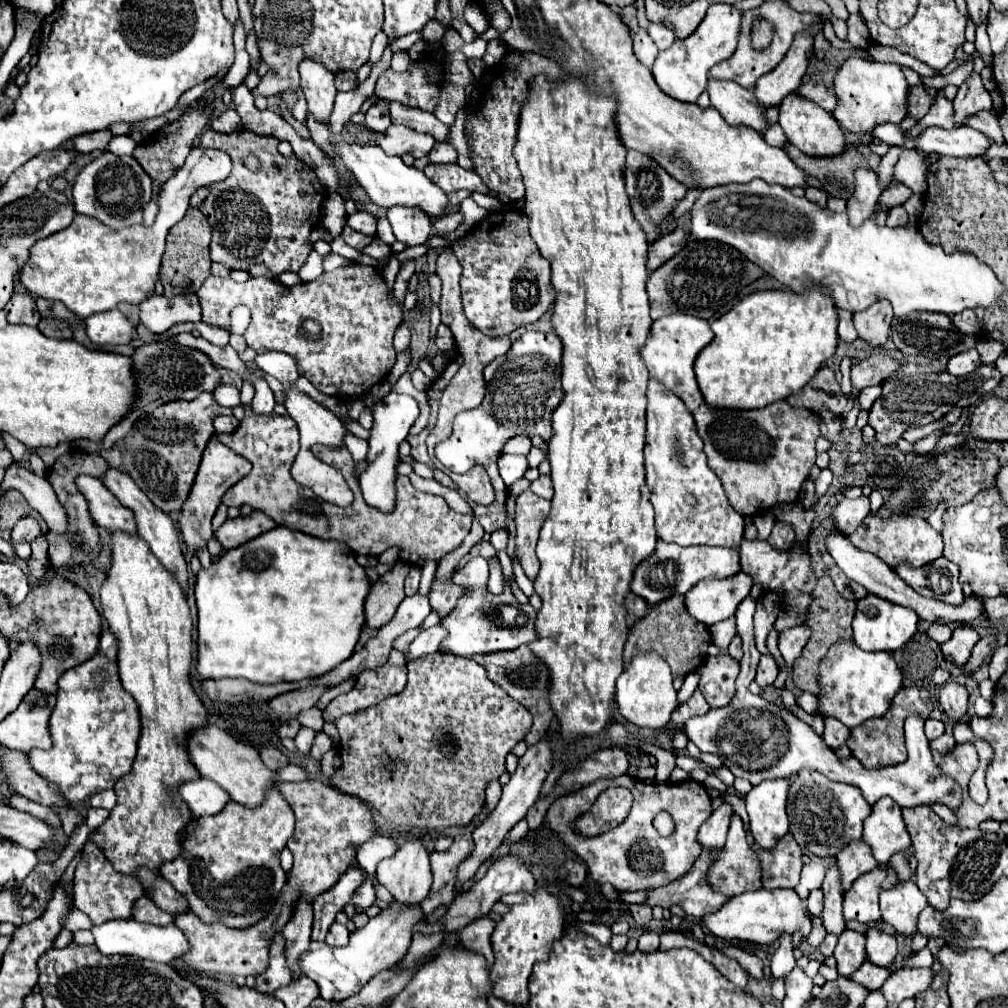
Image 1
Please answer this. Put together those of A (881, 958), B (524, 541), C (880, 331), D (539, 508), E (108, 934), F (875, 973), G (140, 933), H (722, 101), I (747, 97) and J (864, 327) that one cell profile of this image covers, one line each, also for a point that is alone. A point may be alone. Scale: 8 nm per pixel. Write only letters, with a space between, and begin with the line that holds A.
A
B D
C J
E G
F
H I

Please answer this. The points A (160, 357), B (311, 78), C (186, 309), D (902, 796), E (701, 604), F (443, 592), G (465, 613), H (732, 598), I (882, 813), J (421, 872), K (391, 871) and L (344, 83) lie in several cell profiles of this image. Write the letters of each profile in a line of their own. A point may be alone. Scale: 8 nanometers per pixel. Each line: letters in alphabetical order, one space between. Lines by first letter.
A
B
C
D
E H
F
G
I
J K
L

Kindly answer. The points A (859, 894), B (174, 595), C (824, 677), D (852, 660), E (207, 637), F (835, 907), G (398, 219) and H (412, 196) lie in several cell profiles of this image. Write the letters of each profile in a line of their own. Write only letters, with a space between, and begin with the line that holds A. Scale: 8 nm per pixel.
A
B
C D
E
F
G
H

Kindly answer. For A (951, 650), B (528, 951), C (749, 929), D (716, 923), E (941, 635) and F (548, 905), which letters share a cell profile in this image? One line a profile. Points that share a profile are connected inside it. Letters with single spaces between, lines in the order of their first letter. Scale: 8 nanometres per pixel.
A
B F
C D
E

